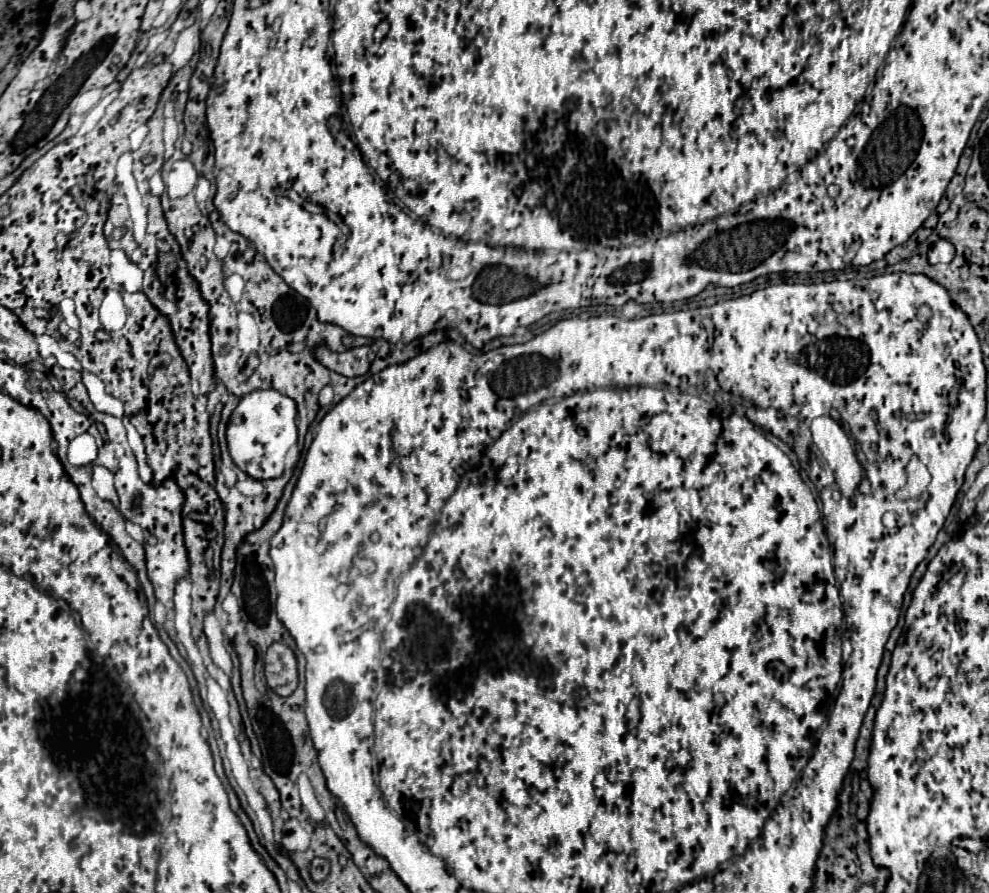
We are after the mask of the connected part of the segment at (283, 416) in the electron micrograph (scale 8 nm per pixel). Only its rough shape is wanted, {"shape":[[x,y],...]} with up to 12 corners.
{"shape":[[277,390],[241,398],[227,424],[233,462],[279,478],[297,442],[297,404]]}

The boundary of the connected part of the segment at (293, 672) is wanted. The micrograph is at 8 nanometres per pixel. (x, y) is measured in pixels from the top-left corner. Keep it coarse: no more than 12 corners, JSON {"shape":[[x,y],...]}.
{"shape":[[283,642],[265,654],[265,678],[279,696],[297,688],[297,660]]}

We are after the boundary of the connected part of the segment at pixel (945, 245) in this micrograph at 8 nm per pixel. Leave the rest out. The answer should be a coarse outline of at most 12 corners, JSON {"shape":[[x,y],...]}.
{"shape":[[937,240],[929,250],[929,264],[949,264],[953,244]]}

